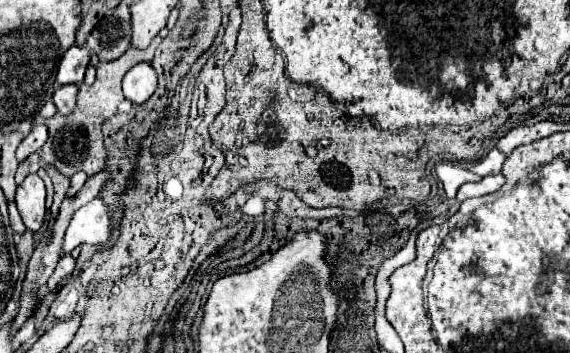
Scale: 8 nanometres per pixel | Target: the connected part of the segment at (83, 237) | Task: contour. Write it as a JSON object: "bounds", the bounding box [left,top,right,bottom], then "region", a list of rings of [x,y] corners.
{"bounds":[63,197,111,253],"region":[[[95,197],[87,205],[75,211],[65,237],[63,237],[63,253],[71,253],[77,245],[91,243],[91,245],[101,245],[107,243],[111,237],[111,217],[109,217],[109,207]]]}

